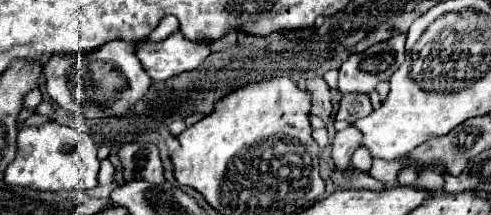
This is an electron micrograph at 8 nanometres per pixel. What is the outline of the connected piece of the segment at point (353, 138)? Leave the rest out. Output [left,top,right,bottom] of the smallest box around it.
[331,126,361,170]

